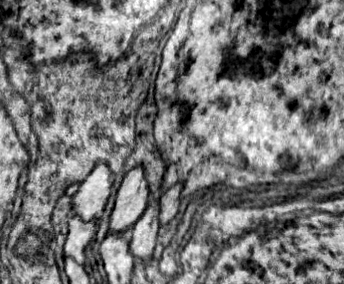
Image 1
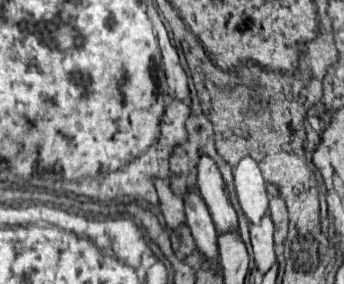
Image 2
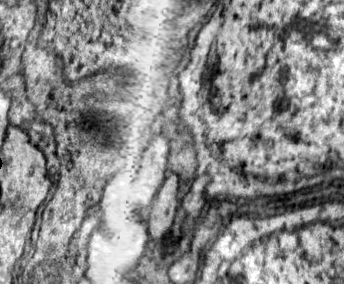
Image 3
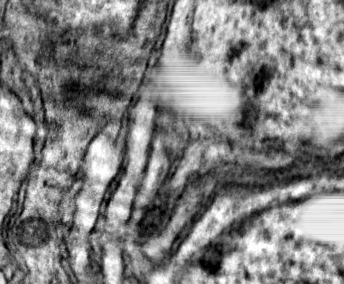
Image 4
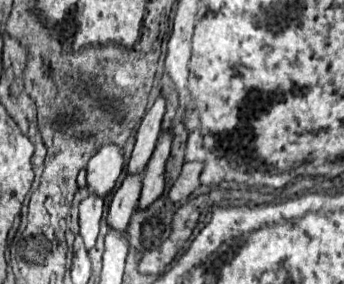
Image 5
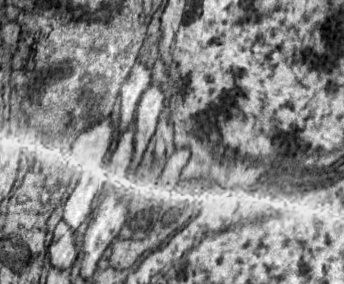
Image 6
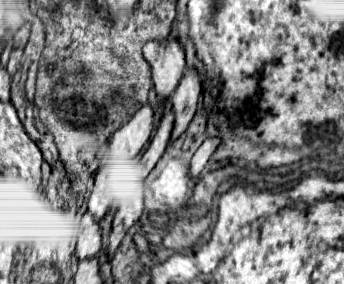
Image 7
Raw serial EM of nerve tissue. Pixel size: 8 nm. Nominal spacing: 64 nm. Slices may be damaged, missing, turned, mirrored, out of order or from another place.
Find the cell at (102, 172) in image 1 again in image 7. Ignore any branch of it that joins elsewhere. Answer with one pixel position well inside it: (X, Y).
(125, 145)

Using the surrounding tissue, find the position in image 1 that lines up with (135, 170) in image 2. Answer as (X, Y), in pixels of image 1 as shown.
(206, 158)

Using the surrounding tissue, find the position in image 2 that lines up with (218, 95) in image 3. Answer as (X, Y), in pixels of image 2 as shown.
(146, 91)

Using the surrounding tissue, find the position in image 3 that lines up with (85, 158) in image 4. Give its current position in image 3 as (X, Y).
(107, 187)

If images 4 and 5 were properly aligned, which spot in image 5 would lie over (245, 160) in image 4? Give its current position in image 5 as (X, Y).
(238, 185)

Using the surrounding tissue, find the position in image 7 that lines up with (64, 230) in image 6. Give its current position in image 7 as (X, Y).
(85, 230)

